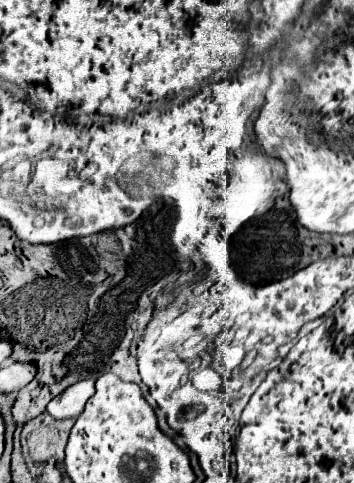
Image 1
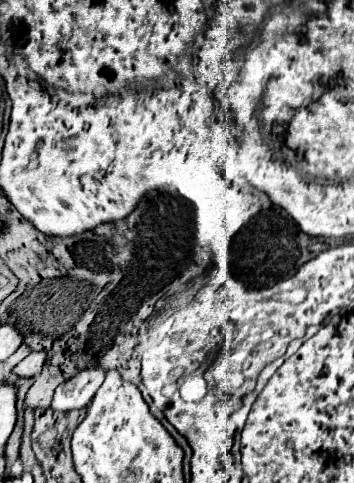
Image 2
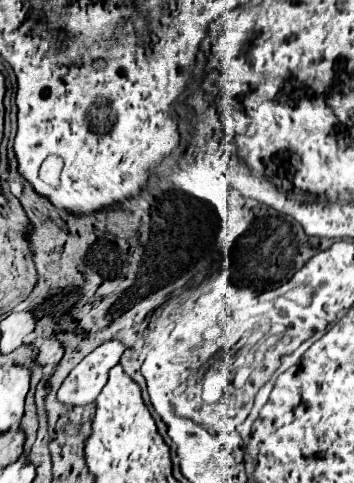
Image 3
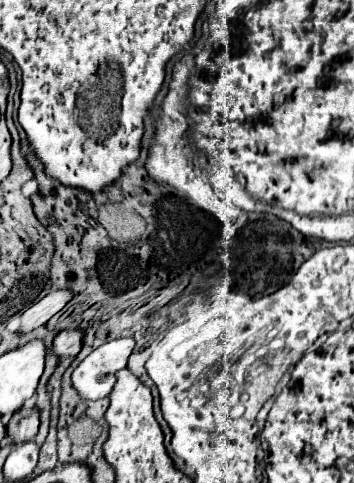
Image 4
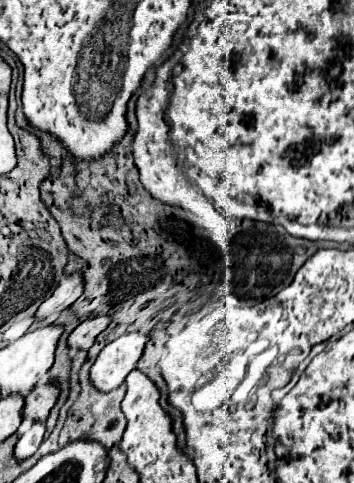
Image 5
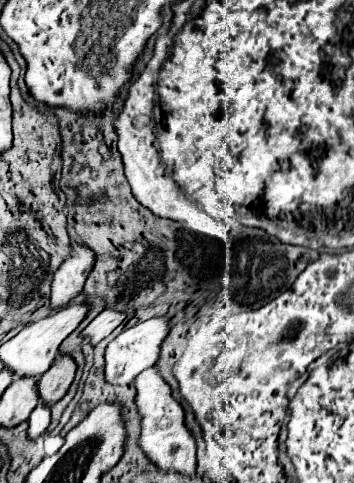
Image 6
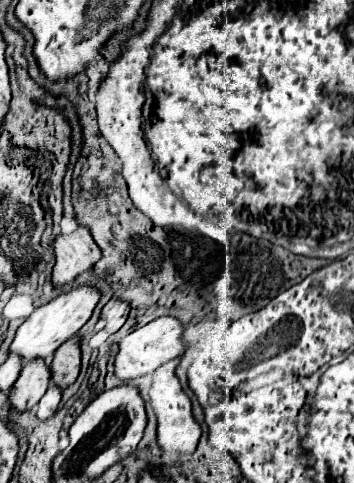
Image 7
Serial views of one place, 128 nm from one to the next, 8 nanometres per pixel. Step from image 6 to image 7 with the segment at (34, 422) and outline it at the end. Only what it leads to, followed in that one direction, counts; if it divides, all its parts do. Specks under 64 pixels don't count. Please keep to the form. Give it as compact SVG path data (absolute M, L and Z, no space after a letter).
M52 382L52 384L48 386L46 394L42 396L42 400L38 402L38 406L34 408L36 416L40 416L40 420L50 418L50 416L56 412L56 408L58 408L58 404L60 404L60 398L62 398L62 390Z

